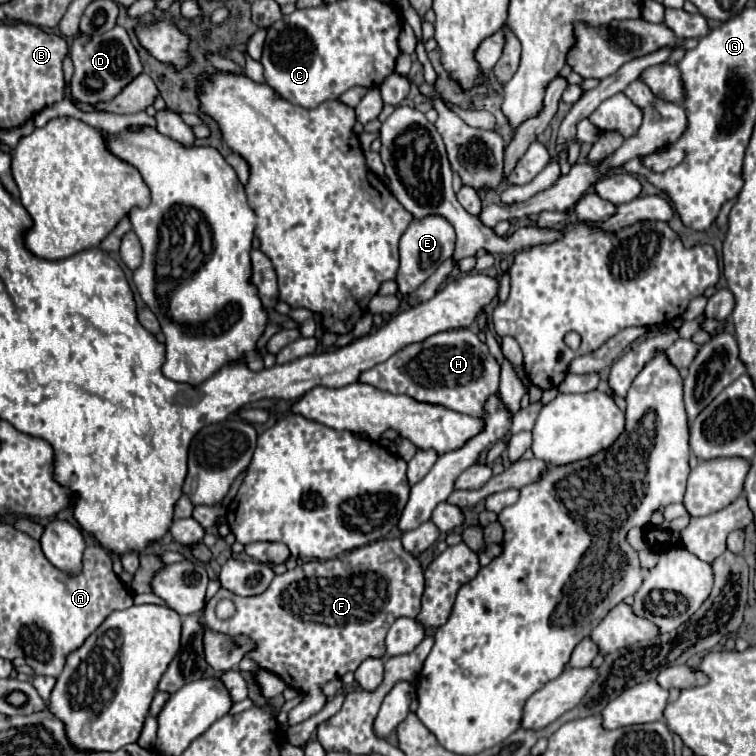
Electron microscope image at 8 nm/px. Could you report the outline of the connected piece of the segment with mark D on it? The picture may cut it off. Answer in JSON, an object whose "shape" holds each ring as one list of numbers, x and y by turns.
{"shape":[[120,25,102,35,78,35,70,47,70,57,74,61,74,75,70,81,72,95,82,103,110,101,122,91,122,87,126,87,136,75,142,73,140,57,126,29]]}

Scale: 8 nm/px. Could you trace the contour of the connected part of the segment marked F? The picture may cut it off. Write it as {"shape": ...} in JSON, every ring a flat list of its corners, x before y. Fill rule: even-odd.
{"shape":[[394,537,394,539,380,539,366,547,358,547,348,555,330,561,308,561,292,571,286,571,284,575,276,575,268,591,256,597,238,597,226,589,220,589,206,603,204,621,210,629,218,633,252,637,258,647,248,657,252,657,262,669,276,673,288,687,306,693,306,699,288,713,288,725,292,727,310,719,324,707,326,697,322,695,322,685,326,685,332,679,340,679,348,671,356,671,362,659,386,657,384,637,390,625,400,617,416,617,420,611,422,593,424,593,424,571,420,567,420,561,402,547,402,541,398,537],[220,597,234,601,236,605,234,617,224,621,216,617,214,609]]}

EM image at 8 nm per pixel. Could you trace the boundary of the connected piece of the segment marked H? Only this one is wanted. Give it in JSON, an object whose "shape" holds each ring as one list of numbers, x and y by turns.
{"shape":[[454,329,436,333,422,343,414,343,392,355,388,361,364,371,360,381,390,393,404,393,418,401,444,405,466,413,470,417,484,415,482,405,488,395,498,391,500,363,490,355,488,345,482,343,470,329]]}

